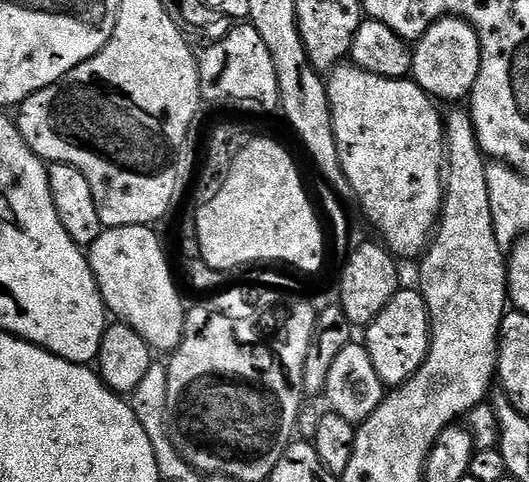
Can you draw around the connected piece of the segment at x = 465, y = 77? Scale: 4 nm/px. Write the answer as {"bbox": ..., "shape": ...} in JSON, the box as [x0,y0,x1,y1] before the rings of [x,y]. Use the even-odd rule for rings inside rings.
{"bbox":[410,17,482,105],"shape":[[[449,17],[430,25],[423,37],[415,40],[410,78],[433,100],[445,99],[452,103],[448,105],[456,105],[459,99],[467,100],[475,92],[481,65],[482,49],[478,33],[464,19]]]}

